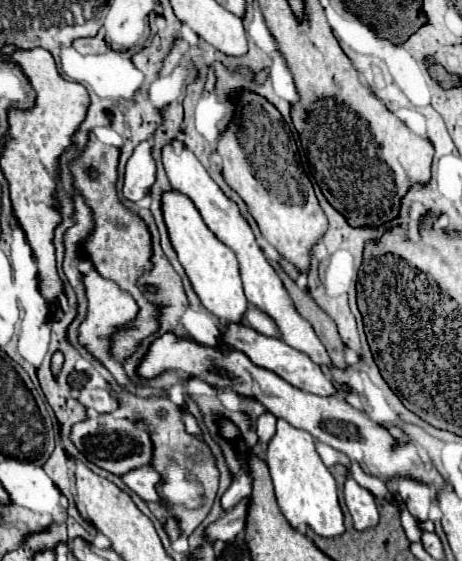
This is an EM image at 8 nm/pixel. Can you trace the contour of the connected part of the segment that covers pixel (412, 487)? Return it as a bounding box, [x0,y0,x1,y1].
[394,477,436,521]

